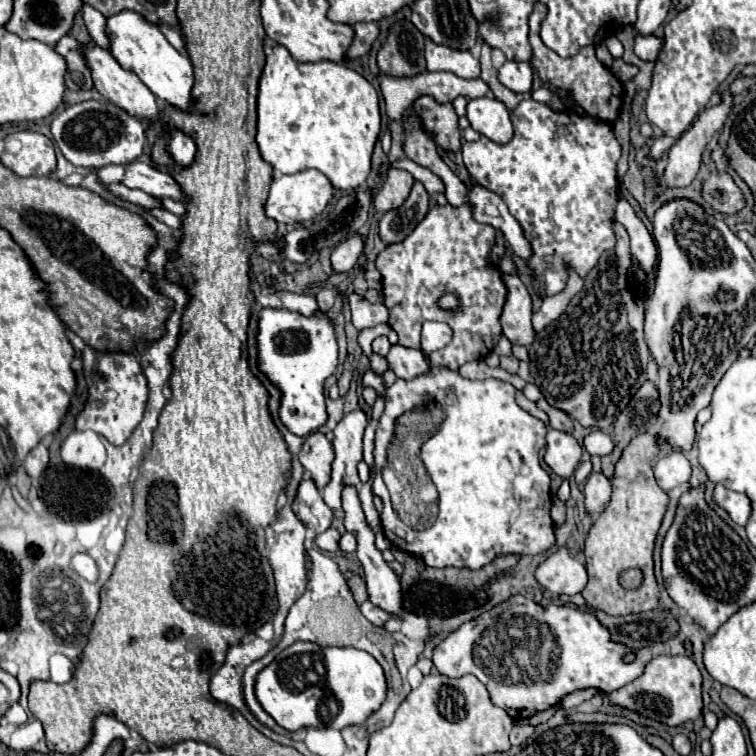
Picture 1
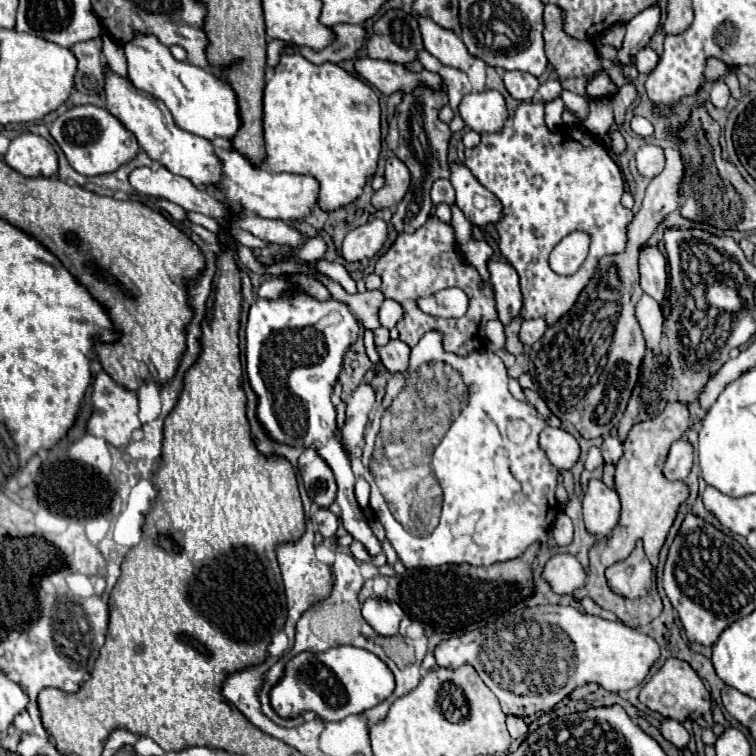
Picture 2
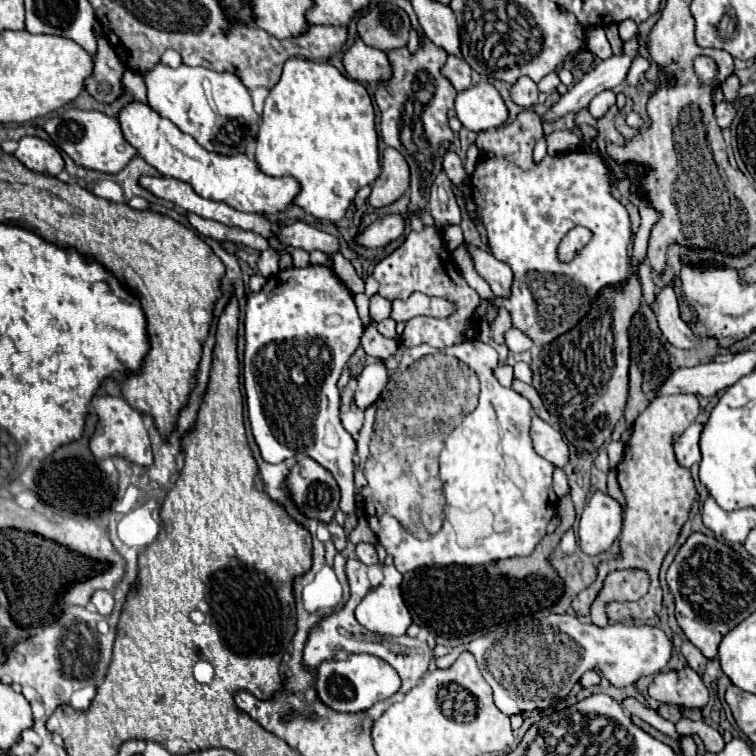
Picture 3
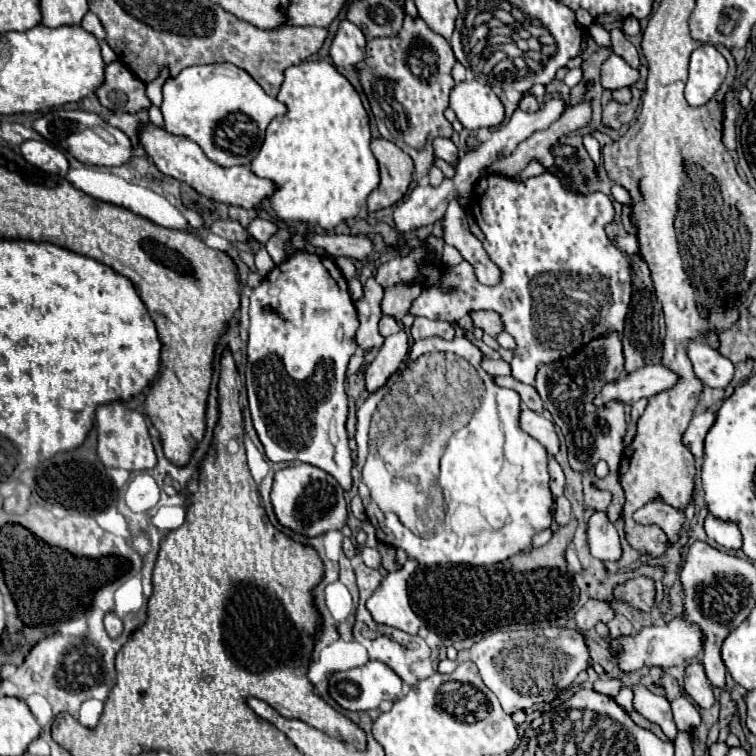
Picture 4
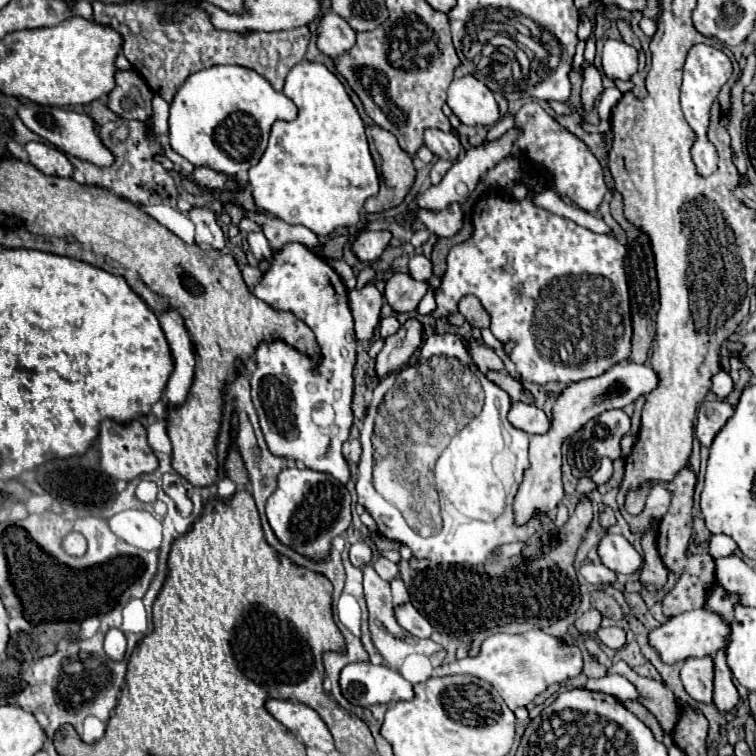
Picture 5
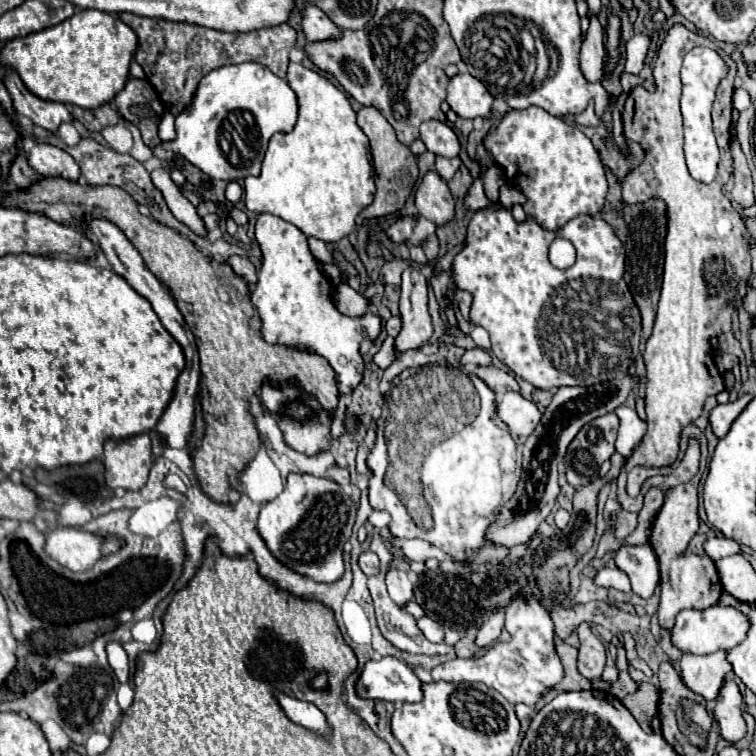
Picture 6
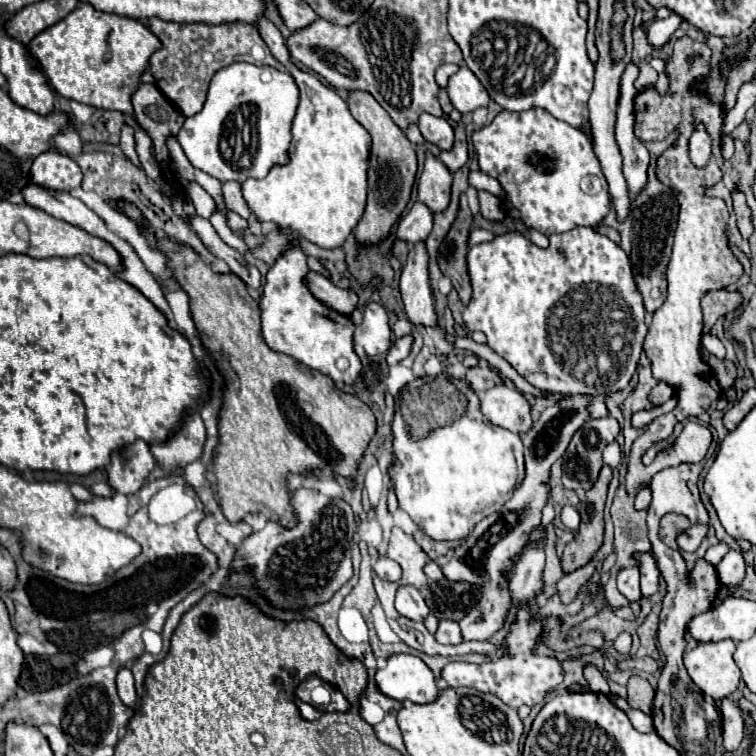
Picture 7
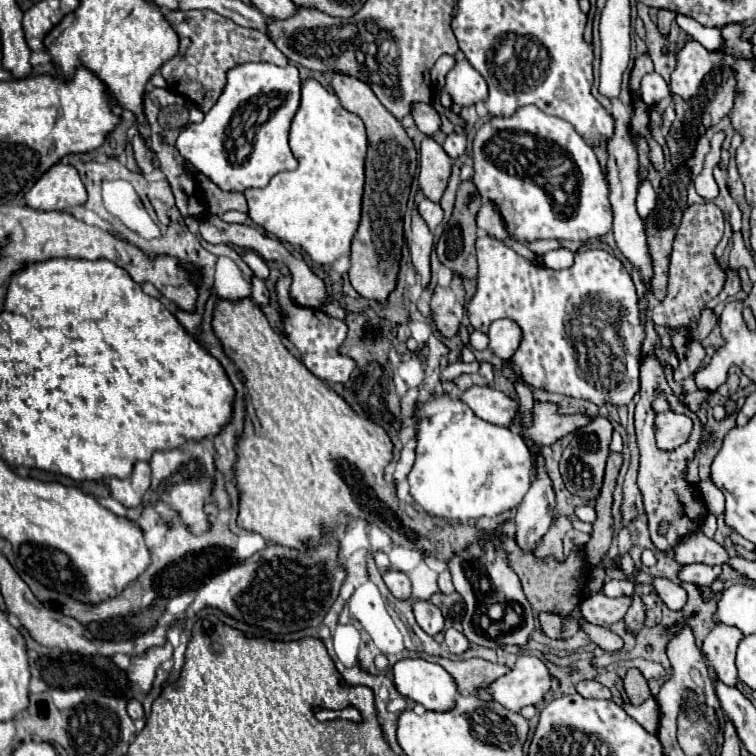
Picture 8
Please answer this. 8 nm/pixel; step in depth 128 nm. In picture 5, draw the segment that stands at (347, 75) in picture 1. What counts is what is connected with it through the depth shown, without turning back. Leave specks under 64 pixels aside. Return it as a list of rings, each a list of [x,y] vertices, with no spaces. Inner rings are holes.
[[[304,60],[302,64],[296,64],[296,66],[290,70],[290,74],[286,76],[284,94],[298,106],[298,118],[296,118],[294,122],[276,122],[276,124],[274,124],[274,128],[272,128],[272,132],[270,132],[270,142],[268,142],[268,148],[266,148],[262,160],[260,160],[254,168],[248,170],[248,182],[250,182],[250,186],[252,186],[252,198],[254,198],[256,208],[260,208],[260,210],[264,210],[264,212],[268,212],[268,214],[272,214],[272,216],[276,216],[276,218],[282,218],[282,220],[288,222],[288,224],[302,224],[302,226],[310,228],[316,236],[328,236],[328,234],[332,234],[336,228],[354,226],[354,224],[358,222],[358,218],[360,218],[360,210],[362,210],[364,202],[366,202],[370,196],[374,196],[374,194],[378,192],[378,172],[376,172],[376,168],[374,168],[374,160],[372,160],[372,156],[370,156],[368,142],[366,142],[364,122],[362,122],[362,118],[360,118],[356,106],[352,104],[350,96],[346,94],[342,82],[340,82],[324,64],[314,64],[314,62],[308,62],[308,60]]]

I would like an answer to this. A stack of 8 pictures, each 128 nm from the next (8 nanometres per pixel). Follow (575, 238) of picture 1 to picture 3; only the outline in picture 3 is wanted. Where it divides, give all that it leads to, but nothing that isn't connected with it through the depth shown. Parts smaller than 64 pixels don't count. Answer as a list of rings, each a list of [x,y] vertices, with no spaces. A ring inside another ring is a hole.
[[[530,110],[518,114],[518,118],[508,126],[478,132],[476,146],[484,148],[484,156],[470,178],[472,200],[476,204],[478,218],[486,228],[490,252],[498,260],[506,262],[514,272],[510,296],[494,298],[494,304],[498,308],[504,306],[512,316],[512,326],[522,330],[538,348],[572,330],[590,312],[592,302],[604,292],[604,288],[622,288],[630,274],[626,250],[630,242],[630,218],[626,208],[610,194],[608,166],[598,154],[580,150],[556,158],[546,156],[540,164],[534,164],[532,150],[542,136],[542,120]],[[574,226],[588,226],[592,238],[570,262],[562,262],[558,260],[558,244]]]

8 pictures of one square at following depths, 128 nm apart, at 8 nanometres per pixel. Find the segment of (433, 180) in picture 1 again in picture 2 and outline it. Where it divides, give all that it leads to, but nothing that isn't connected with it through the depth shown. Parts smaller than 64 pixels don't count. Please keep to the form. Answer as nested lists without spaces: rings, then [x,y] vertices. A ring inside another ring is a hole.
[[[436,180],[434,186],[432,186],[432,204],[438,206],[438,204],[448,204],[452,206],[454,204],[454,188],[450,184],[450,180]]]

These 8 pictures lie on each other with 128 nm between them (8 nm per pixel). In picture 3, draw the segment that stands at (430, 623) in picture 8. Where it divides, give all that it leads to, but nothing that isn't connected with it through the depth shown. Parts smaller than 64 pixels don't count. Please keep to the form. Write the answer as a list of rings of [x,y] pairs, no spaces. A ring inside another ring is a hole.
[[[358,544],[356,546],[356,554],[364,564],[376,564],[378,556],[376,556],[376,546],[374,544]]]

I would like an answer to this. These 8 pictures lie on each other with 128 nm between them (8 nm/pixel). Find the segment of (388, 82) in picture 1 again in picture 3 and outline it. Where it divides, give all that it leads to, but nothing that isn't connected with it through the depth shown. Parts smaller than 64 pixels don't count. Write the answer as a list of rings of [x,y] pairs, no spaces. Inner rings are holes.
[[[360,38],[344,52],[342,64],[352,80],[376,84],[376,80],[388,80],[388,58],[386,52],[366,46]]]

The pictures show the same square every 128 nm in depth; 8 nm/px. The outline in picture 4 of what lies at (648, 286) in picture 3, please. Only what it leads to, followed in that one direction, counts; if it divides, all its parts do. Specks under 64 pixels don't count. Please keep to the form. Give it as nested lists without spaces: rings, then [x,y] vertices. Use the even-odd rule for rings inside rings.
[[[628,234],[628,236],[616,236],[614,242],[626,252],[626,254],[632,254],[632,252],[640,252],[640,244],[636,240],[636,236]]]

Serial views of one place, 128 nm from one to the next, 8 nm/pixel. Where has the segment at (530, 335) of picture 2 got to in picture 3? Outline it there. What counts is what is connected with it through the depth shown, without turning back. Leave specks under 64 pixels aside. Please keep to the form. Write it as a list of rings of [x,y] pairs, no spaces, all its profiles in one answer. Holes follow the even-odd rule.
[[[510,328],[504,334],[504,342],[512,352],[526,352],[534,346],[532,340],[528,340],[528,336],[524,336],[524,332],[516,332],[516,328]]]

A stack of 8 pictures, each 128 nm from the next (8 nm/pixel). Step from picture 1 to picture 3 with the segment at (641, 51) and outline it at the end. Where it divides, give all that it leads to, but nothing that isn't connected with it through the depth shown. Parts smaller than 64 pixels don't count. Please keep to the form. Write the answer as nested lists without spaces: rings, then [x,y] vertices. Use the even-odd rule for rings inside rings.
[[[634,58],[632,60],[632,64],[630,64],[630,70],[628,70],[628,74],[626,74],[626,82],[630,84],[630,86],[636,86],[638,84],[638,78],[648,70],[648,60],[644,60],[644,58]]]

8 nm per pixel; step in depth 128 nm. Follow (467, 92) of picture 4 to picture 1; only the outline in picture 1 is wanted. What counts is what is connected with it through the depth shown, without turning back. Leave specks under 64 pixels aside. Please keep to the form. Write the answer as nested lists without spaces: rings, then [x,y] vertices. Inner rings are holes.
[[[484,96],[484,98],[468,100],[466,118],[478,134],[488,136],[498,144],[504,144],[512,138],[514,128],[512,128],[508,110],[498,98]]]

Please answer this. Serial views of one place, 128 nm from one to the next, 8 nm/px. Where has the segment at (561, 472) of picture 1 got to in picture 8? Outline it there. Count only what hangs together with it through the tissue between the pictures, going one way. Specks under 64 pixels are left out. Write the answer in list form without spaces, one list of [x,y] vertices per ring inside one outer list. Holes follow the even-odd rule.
[[[472,386],[462,392],[460,400],[480,418],[498,424],[508,426],[512,422],[512,412],[516,412],[516,402],[490,386]]]

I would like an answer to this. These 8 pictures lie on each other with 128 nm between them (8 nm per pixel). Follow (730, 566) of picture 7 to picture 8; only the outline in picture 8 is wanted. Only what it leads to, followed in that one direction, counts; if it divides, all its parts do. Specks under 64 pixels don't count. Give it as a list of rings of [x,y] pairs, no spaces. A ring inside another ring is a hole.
[[[696,530],[694,534],[684,536],[676,548],[674,548],[674,560],[680,566],[692,564],[692,562],[700,562],[700,564],[724,564],[728,560],[726,550],[714,542],[712,538],[704,536],[700,530]]]

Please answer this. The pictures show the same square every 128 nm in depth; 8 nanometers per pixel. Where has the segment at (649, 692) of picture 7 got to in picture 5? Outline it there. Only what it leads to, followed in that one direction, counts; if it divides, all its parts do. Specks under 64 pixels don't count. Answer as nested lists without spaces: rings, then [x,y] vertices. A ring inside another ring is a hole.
[[[624,700],[624,706],[638,718],[638,720],[642,720],[650,730],[652,730],[652,734],[656,736],[656,740],[662,740],[662,730],[660,730],[660,724],[656,722],[656,718],[648,712],[648,708],[644,708],[638,700]]]

